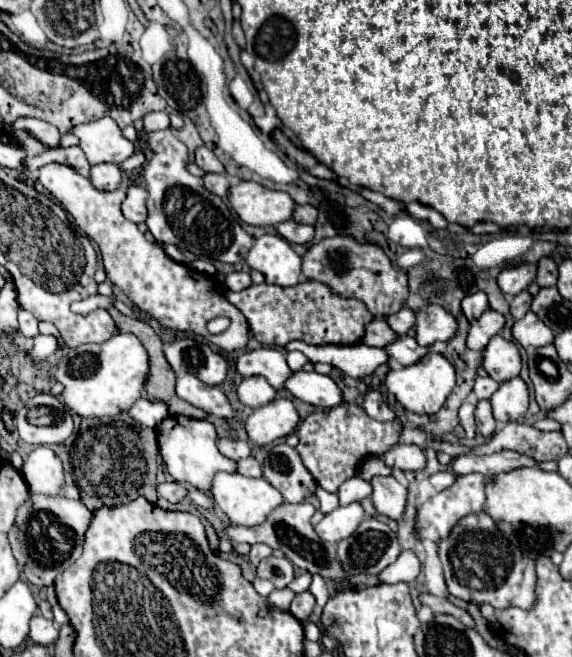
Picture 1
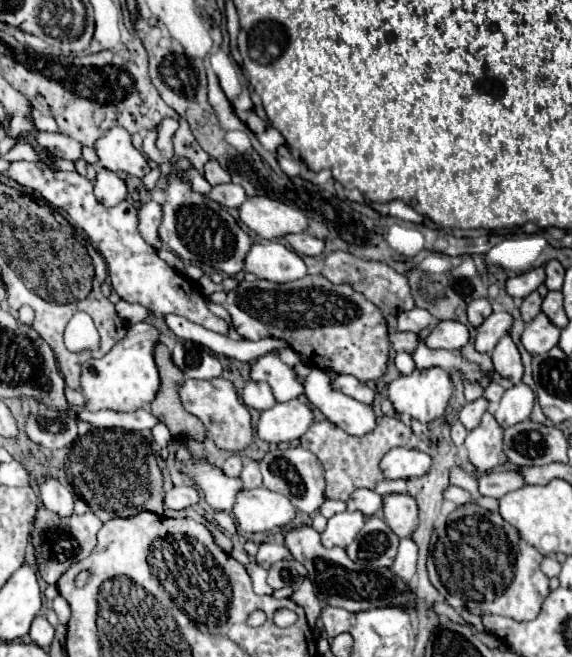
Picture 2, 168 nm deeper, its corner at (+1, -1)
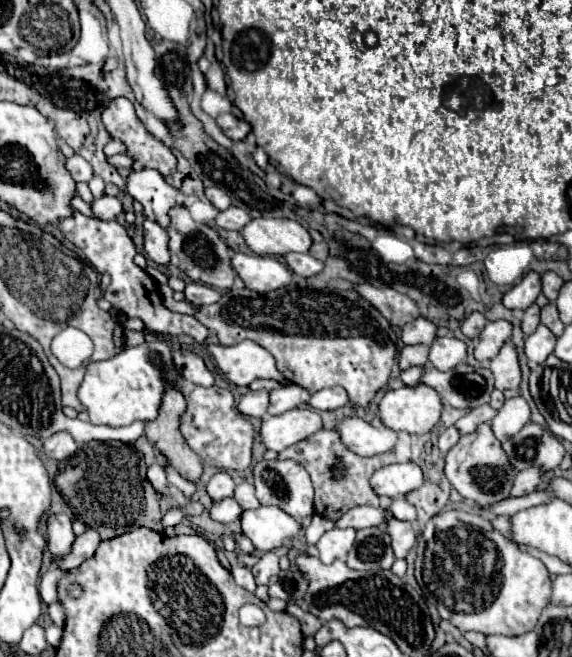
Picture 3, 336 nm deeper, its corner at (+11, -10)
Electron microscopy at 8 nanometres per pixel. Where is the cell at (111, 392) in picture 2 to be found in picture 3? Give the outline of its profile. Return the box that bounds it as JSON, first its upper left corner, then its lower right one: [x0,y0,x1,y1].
[78,339,174,427]

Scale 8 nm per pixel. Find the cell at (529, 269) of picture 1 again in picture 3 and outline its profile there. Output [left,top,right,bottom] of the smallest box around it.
[502,271,540,309]

